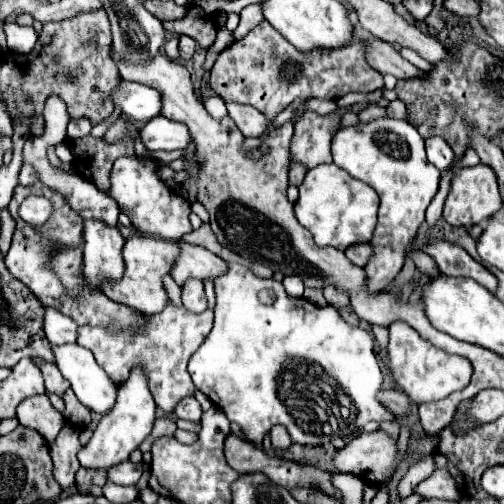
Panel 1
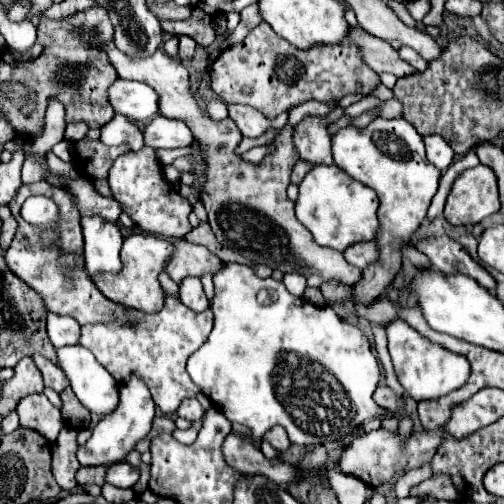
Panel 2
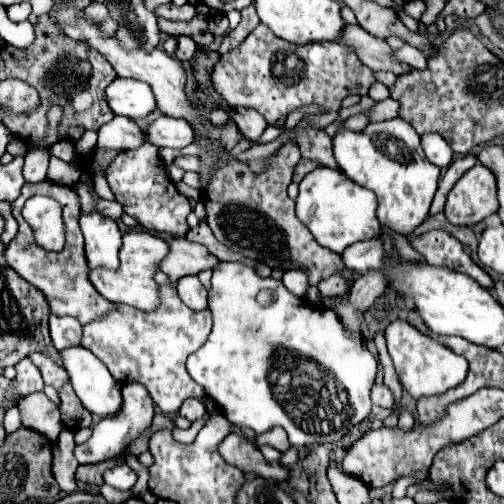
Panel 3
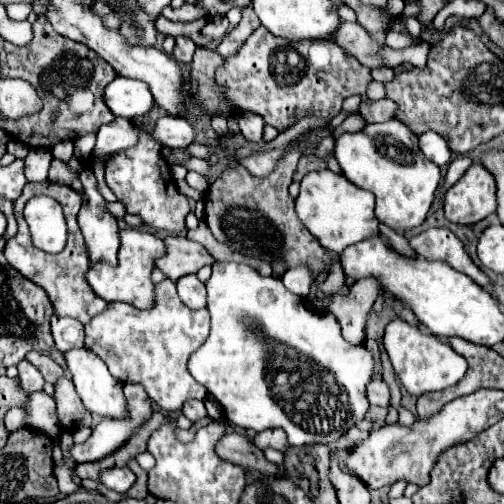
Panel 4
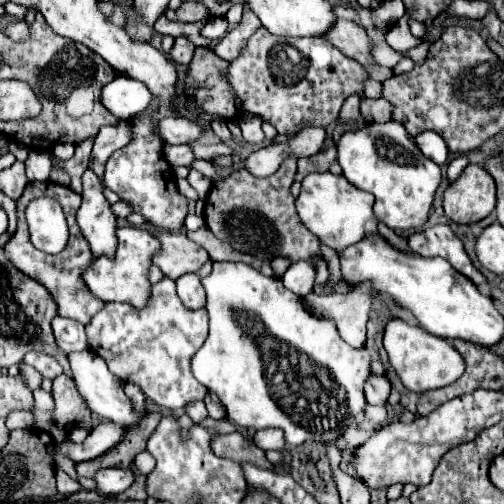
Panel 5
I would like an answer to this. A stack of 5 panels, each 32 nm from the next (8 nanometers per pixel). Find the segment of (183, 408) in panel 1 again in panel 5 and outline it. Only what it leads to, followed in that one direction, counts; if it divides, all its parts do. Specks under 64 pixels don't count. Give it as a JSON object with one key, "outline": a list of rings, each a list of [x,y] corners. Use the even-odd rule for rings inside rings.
{"outline":[[[190,402],[186,406],[186,414],[192,418],[192,422],[198,424],[198,422],[202,422],[208,416],[208,410],[206,410],[204,402]]]}

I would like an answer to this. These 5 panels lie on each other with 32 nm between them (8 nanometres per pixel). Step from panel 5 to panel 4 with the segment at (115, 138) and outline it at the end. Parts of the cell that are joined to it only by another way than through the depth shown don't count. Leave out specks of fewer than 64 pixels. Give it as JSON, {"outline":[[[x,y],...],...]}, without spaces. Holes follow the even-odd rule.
{"outline":[[[116,118],[112,124],[106,124],[98,130],[96,146],[92,152],[92,172],[100,182],[100,194],[104,194],[108,202],[116,202],[116,195],[104,182],[104,156],[136,144],[136,138],[136,126],[126,118]]]}

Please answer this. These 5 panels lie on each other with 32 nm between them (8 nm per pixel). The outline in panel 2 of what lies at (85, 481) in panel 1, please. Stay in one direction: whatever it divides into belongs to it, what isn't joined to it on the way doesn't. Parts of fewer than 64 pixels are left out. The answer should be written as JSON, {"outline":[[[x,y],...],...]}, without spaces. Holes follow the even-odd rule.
{"outline":[[[80,466],[78,472],[76,472],[76,480],[78,480],[78,484],[98,484],[98,486],[102,486],[106,470],[108,470],[108,466]]]}

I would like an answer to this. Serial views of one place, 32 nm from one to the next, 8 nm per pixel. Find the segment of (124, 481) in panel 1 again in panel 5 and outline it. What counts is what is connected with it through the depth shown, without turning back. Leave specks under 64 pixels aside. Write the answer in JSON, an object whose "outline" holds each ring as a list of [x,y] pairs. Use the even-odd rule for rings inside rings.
{"outline":[[[102,468],[100,472],[96,472],[94,482],[96,482],[96,492],[108,496],[124,492],[134,482],[134,474],[124,472],[120,468]]]}

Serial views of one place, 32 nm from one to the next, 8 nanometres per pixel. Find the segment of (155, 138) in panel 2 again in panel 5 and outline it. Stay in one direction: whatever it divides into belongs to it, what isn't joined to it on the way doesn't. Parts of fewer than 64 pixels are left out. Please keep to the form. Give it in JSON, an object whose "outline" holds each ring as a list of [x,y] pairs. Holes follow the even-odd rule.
{"outline":[[[162,118],[158,126],[158,134],[166,144],[192,144],[204,134],[204,126],[188,118]]]}

